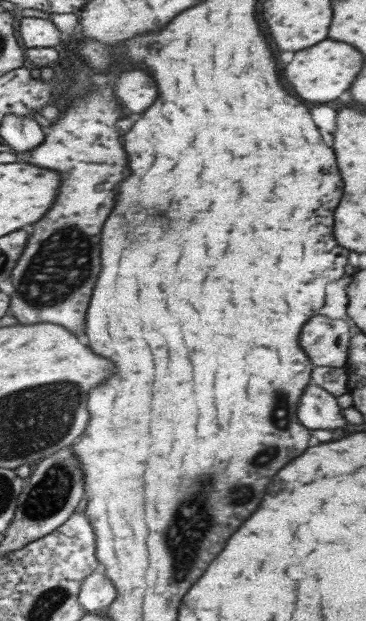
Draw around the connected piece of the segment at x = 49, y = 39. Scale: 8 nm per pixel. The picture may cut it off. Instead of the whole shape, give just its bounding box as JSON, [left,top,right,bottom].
[18,18,60,48]

